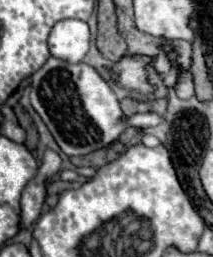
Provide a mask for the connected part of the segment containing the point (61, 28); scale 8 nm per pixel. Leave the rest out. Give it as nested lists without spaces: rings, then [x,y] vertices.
[[[61,20],[49,34],[51,56],[81,62],[89,50],[89,26],[83,20]]]

